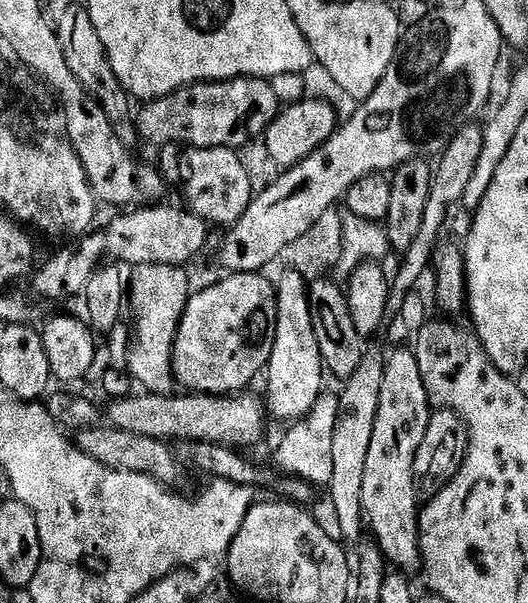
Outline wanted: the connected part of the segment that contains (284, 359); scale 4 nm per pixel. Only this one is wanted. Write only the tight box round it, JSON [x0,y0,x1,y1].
[264,274,324,422]

